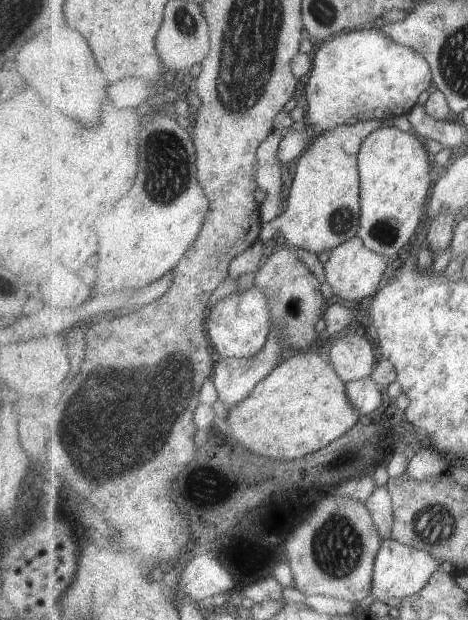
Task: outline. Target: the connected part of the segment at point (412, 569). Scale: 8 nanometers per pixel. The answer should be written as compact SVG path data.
M395 539L384 540L375 561L371 595L375 596L375 601L383 602L383 604L387 598L391 597L399 598L401 601L405 600L409 596L421 592L429 584L431 576L435 574L439 566L441 566L441 562L435 556L431 556L427 550L411 548Z

